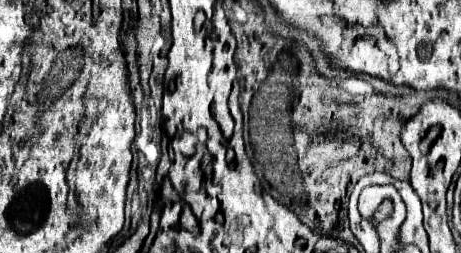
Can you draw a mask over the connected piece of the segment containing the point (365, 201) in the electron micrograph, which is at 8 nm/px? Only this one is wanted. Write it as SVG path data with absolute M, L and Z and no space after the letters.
M367 186L361 194L359 194L359 212L365 216L365 218L371 218L375 208L385 202L383 200L383 194L381 194L381 188L385 186Z

